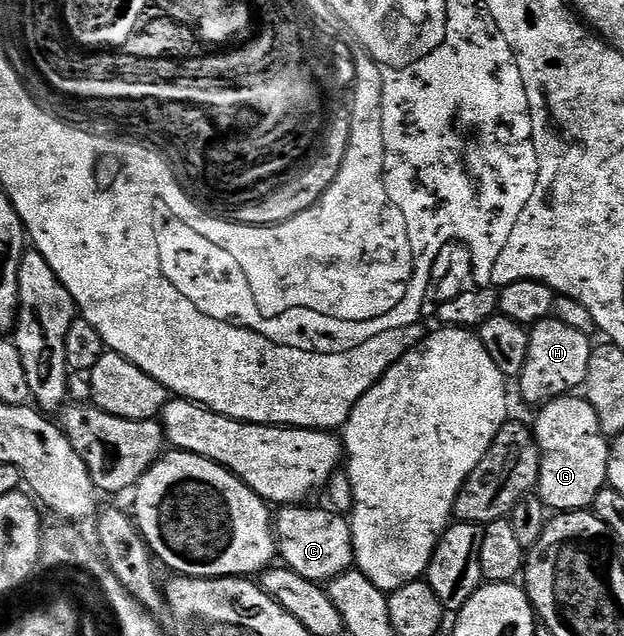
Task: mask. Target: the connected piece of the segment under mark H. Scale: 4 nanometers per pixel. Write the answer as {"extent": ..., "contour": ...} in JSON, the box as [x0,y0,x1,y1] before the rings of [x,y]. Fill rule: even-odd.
{"extent":[517,319,592,406],"contour":[[[557,319],[538,320],[536,324],[530,325],[529,354],[525,358],[522,374],[517,378],[520,394],[534,406],[542,406],[549,400],[556,400],[559,396],[582,389],[587,383],[592,347],[590,335]]]}

